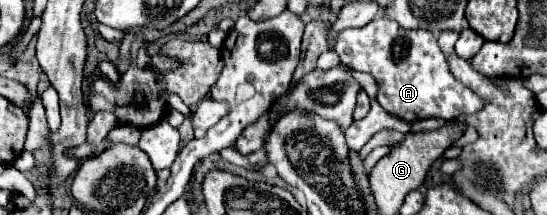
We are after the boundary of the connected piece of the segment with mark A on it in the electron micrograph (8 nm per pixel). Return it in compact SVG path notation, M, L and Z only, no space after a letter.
M377 17L361 29L341 31L335 51L343 65L373 75L379 81L379 105L409 123L427 117L451 121L457 115L471 115L485 107L483 97L451 75L435 35L425 29L403 29L397 21Z

